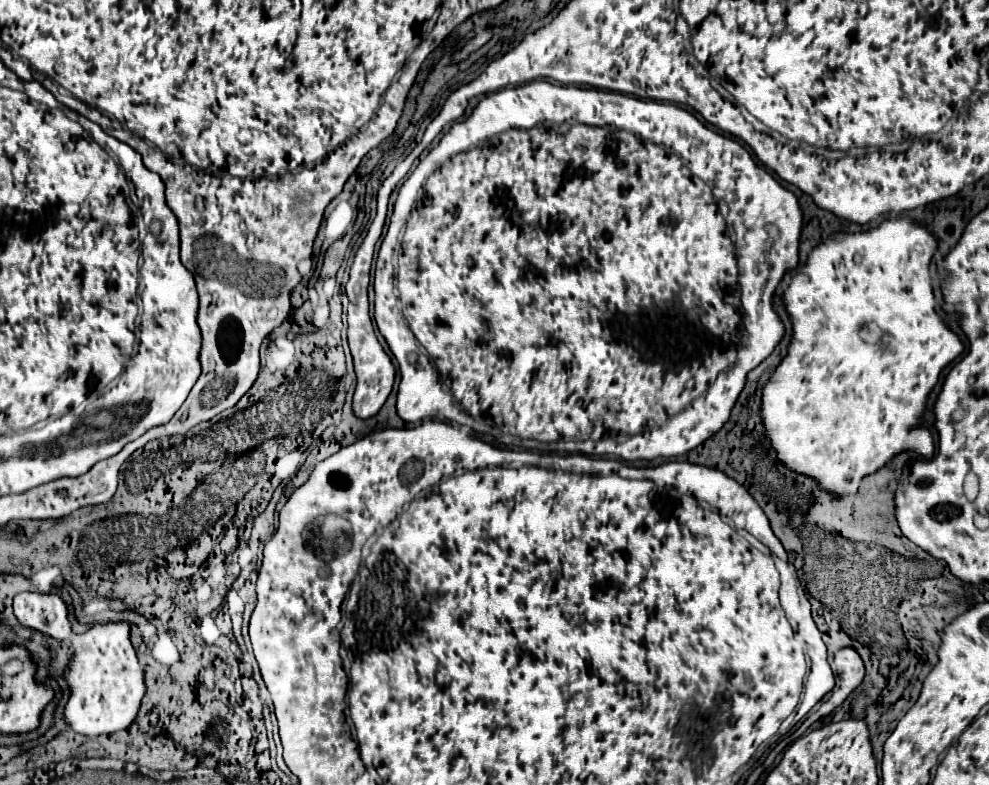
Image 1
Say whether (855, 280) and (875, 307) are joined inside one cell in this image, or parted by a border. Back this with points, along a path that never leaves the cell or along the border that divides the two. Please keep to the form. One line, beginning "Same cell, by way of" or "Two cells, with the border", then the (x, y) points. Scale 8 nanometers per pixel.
Same cell, by way of (861, 295)

